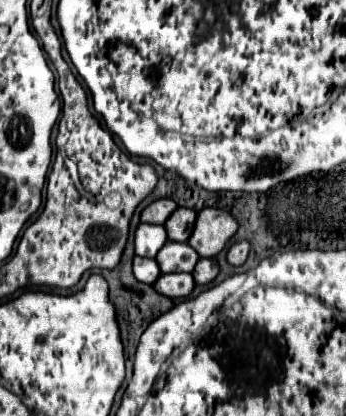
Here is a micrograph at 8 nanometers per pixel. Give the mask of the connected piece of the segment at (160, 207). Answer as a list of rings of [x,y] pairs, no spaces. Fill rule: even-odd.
[[[157,199],[151,205],[147,205],[141,213],[141,223],[155,223],[155,225],[165,225],[167,217],[177,209],[177,203],[171,199]]]

